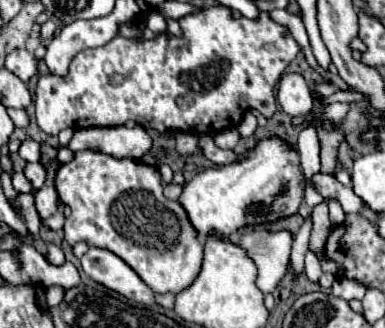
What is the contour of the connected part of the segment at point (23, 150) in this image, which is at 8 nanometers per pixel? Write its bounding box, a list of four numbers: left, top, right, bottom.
[20,139,40,161]

